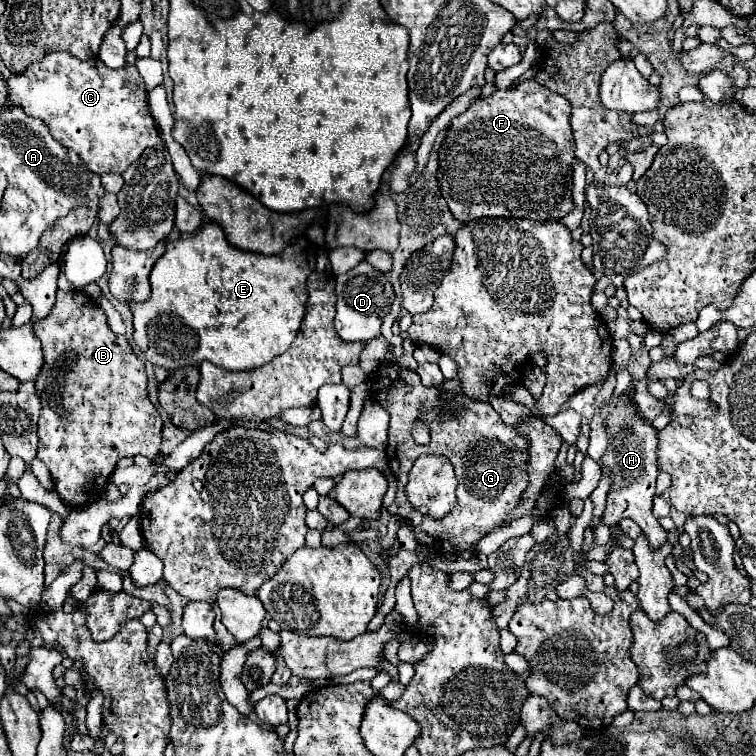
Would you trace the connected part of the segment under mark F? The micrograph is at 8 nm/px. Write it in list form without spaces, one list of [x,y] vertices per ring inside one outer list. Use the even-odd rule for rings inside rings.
[[[535,80],[517,82],[509,90],[497,90],[493,96],[479,98],[469,110],[451,120],[447,138],[439,150],[437,180],[453,216],[469,222],[485,216],[557,220],[561,222],[573,210],[573,160],[575,142],[569,126],[571,104],[565,96],[551,92]]]

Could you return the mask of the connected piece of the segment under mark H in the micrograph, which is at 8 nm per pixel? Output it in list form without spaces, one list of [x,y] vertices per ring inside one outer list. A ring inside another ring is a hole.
[[[625,390],[619,398],[615,398],[611,416],[605,424],[611,432],[613,446],[603,454],[601,464],[605,464],[611,470],[613,484],[607,494],[607,506],[605,506],[603,520],[608,527],[618,524],[620,518],[635,520],[641,526],[641,530],[649,542],[649,548],[659,550],[667,542],[667,532],[651,512],[653,496],[655,496],[655,478],[659,474],[657,430],[651,426],[651,422],[645,422],[635,414],[635,408],[631,406],[631,400],[629,400],[629,390]]]

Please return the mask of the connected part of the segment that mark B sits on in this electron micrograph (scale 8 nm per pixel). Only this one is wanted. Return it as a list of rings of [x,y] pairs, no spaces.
[[[57,290],[55,306],[49,316],[33,322],[33,332],[41,340],[45,356],[45,366],[35,380],[41,400],[37,458],[47,464],[55,490],[65,504],[71,508],[87,506],[105,496],[109,478],[121,458],[135,454],[155,457],[161,442],[161,416],[147,398],[147,374],[141,358],[135,356],[125,336],[115,336],[105,312],[87,294]]]

